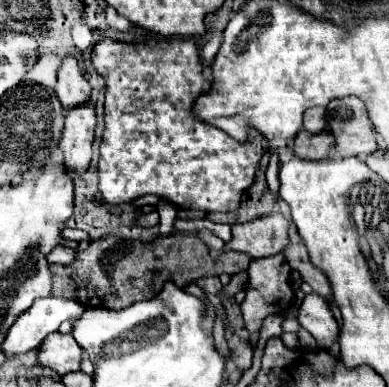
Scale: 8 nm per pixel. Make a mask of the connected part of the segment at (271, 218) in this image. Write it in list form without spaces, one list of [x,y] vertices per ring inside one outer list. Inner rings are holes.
[[[272,212],[252,222],[232,224],[232,238],[226,242],[226,250],[248,254],[252,260],[278,254],[290,242],[288,226],[290,222],[280,212]]]

